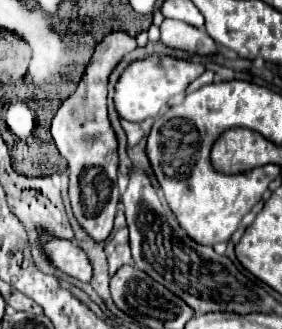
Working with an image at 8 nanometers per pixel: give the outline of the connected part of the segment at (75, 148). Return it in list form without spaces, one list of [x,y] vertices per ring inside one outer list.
[[[124,32],[108,34],[94,50],[94,56],[82,76],[74,94],[70,94],[58,108],[52,120],[52,138],[60,154],[68,160],[70,172],[70,202],[80,226],[96,240],[108,238],[116,206],[120,202],[116,170],[118,170],[118,140],[108,120],[108,78],[118,62],[136,48],[136,40]]]

